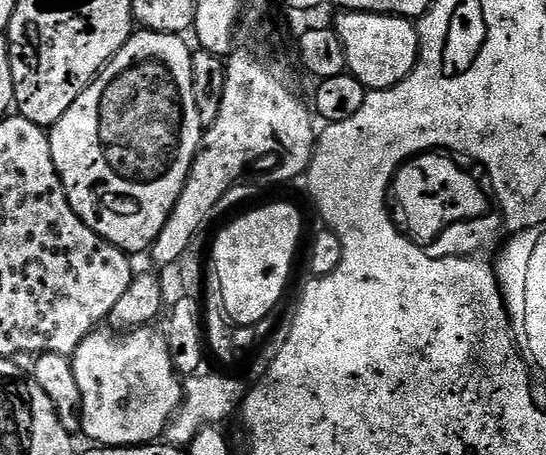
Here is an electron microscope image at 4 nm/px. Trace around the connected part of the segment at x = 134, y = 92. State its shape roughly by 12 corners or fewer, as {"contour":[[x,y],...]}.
{"contour":[[132,32],[49,129],[73,211],[131,255],[203,141],[193,49]]}

